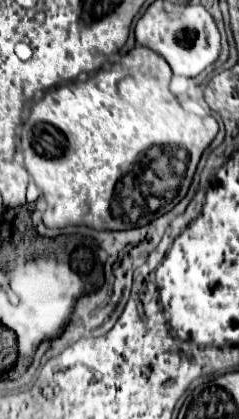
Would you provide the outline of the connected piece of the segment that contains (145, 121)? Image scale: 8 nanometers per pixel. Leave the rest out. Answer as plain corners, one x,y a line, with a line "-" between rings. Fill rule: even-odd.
136,46
110,70
98,70
96,76
84,82
48,90
46,96
32,106
20,130
22,154
26,170
32,174
48,204
44,212
44,224
48,228
64,228
70,224
84,224
94,230
134,228
134,224
142,220
142,212
138,212
142,196
134,196
138,188
122,188
122,184
138,184
138,180
146,180
146,176
158,176
158,180
166,176
166,208
174,208
186,196
202,152
218,134
218,122
214,116
188,114
170,92
170,76
172,70
160,54
-
154,166
168,166
168,170
158,172

